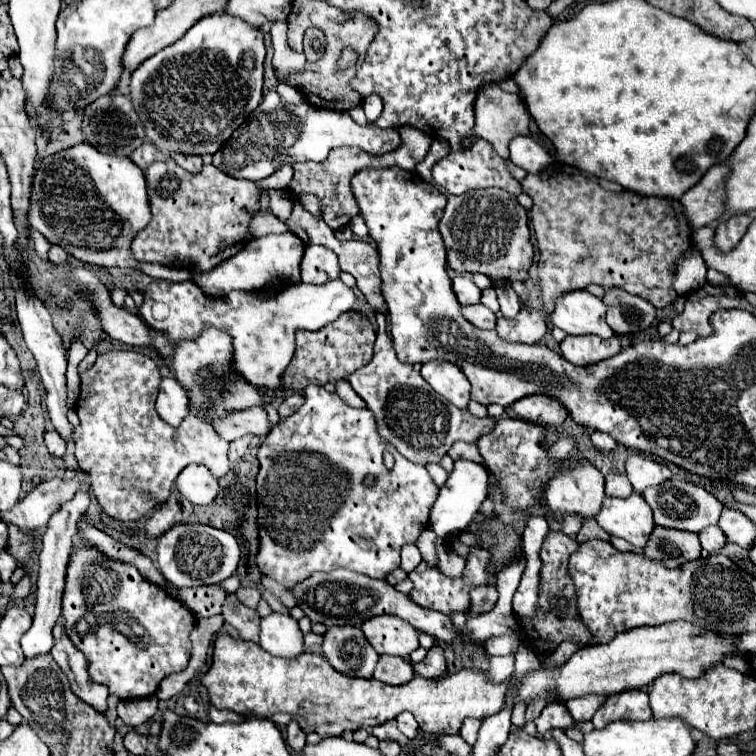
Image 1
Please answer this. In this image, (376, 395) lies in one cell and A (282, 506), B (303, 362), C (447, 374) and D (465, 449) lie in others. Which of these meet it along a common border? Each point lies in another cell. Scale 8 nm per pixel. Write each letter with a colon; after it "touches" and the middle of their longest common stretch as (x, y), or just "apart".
A: touches (389, 441)
B: touches (370, 360)
C: touches (439, 393)
D: touches (460, 440)

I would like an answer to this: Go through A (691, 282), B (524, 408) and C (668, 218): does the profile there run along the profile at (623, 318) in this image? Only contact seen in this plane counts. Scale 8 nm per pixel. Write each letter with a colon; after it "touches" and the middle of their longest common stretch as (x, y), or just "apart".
A: apart
B: apart
C: touches (634, 295)

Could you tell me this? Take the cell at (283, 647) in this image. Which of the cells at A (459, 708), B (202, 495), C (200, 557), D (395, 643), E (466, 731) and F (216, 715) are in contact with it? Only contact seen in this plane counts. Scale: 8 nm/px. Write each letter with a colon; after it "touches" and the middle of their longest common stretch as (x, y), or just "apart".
A: touches (280, 656)
B: apart
C: apart
D: apart
E: apart
F: apart

